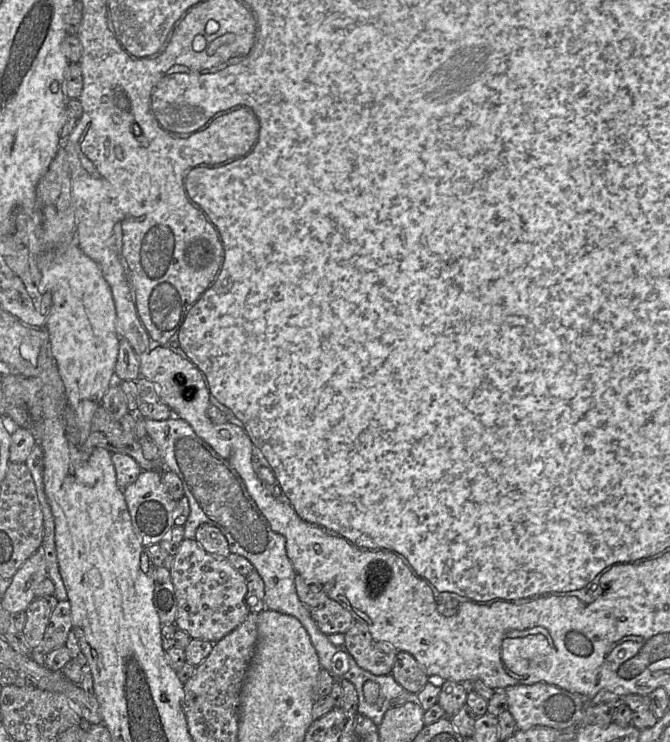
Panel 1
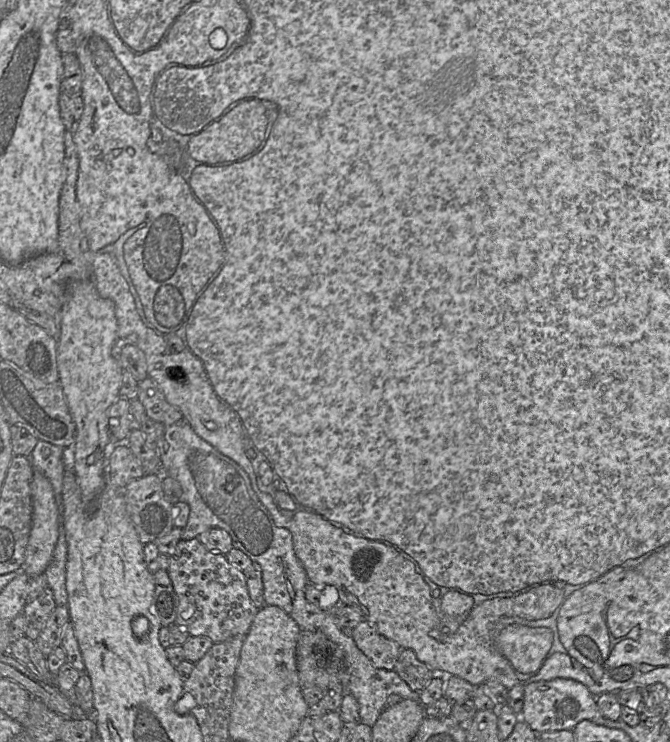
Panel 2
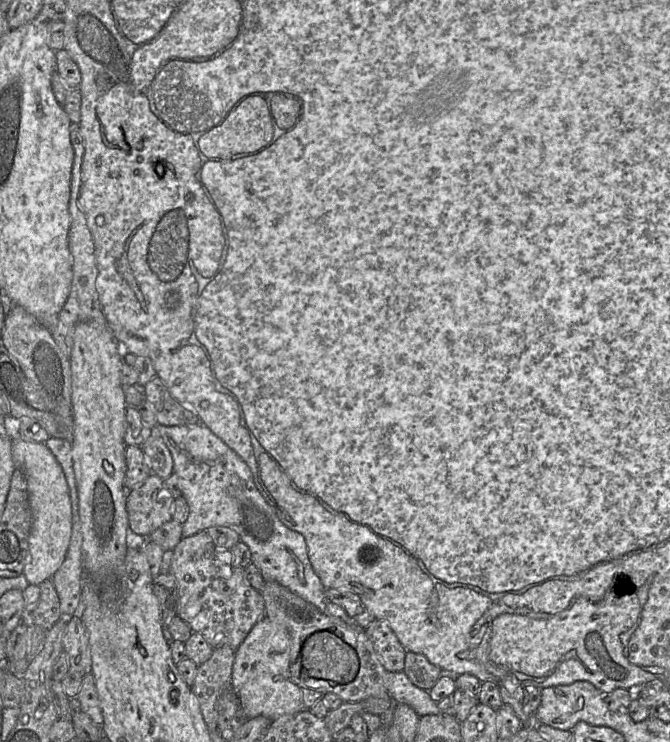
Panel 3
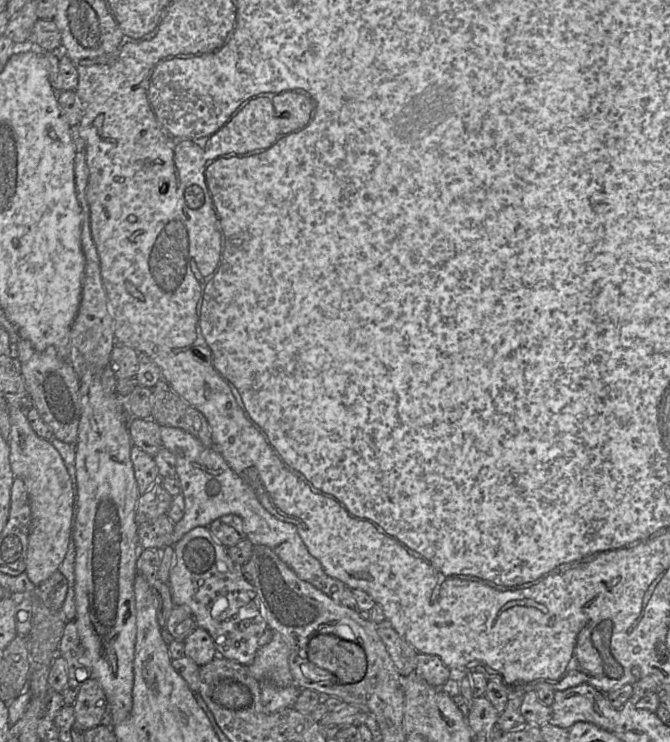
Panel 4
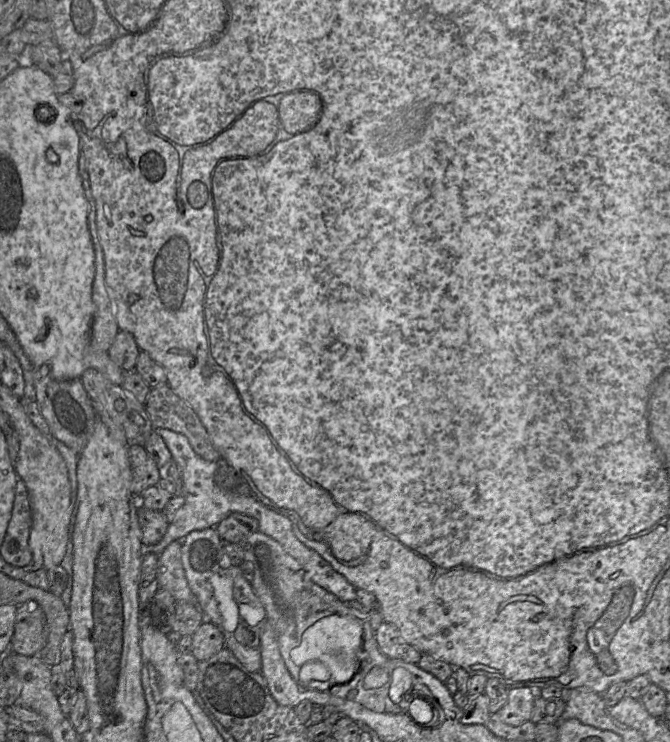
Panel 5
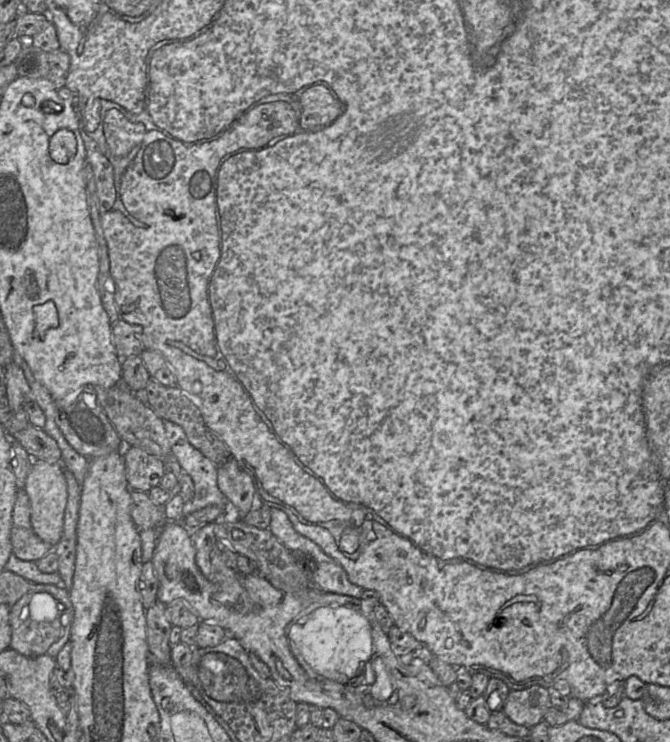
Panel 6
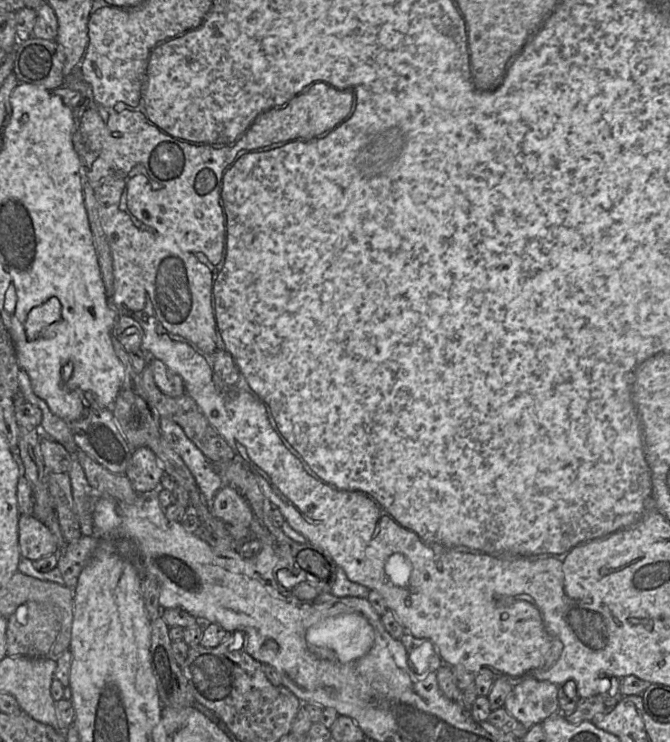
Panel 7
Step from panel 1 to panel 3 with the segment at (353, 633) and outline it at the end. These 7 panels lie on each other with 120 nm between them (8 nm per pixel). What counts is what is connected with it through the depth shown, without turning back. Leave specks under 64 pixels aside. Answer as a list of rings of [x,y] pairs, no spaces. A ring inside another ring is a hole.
[[[375,618],[365,631],[386,671],[403,671],[407,651],[389,624],[386,621]]]

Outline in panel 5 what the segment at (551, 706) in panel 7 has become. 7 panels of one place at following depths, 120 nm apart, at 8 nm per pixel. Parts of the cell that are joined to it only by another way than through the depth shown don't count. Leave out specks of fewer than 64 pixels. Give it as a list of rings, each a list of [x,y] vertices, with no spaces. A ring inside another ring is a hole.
[[[538,687],[509,689],[506,704],[497,712],[501,721],[510,726],[519,726],[531,721],[534,701],[541,695],[540,690]]]

